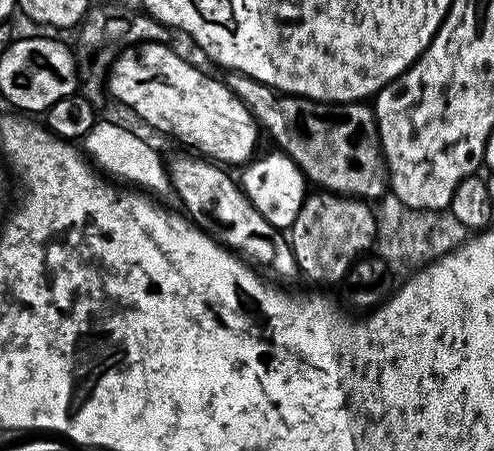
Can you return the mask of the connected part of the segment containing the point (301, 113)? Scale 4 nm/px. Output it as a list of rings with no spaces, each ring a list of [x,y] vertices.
[[[228,71],[222,80],[240,102],[250,111],[257,126],[265,134],[268,133],[276,140],[275,148],[299,167],[305,178],[312,181],[313,186],[321,190],[338,193],[341,197],[358,197],[361,199],[380,199],[385,196],[388,184],[388,170],[384,163],[384,152],[380,146],[380,136],[376,126],[376,115],[373,106],[359,101],[347,103],[325,103],[323,101],[309,101],[306,97],[281,95],[266,83],[254,79],[245,73]]]

